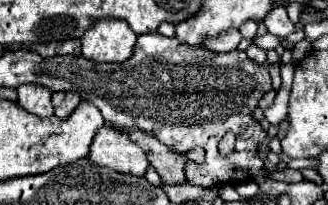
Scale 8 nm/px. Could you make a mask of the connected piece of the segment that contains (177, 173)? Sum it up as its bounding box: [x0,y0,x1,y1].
[121,127,187,185]

